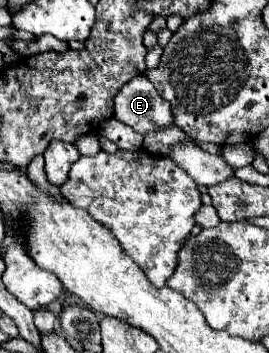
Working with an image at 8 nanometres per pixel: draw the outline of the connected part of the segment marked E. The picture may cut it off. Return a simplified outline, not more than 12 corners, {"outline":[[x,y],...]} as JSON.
{"outline":[[144,74],[114,96],[114,118],[142,136],[174,126]]}

